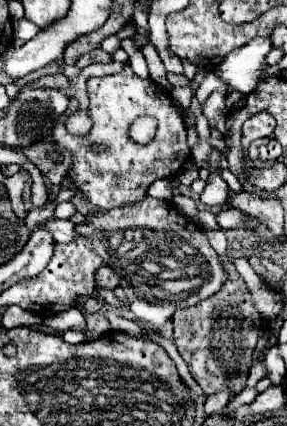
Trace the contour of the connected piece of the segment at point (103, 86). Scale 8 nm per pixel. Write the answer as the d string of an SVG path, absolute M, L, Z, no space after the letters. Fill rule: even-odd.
M128 65L114 75L90 77L88 97L88 115L92 119L92 129L84 137L76 137L66 131L66 119L80 109L76 99L72 99L68 113L60 117L60 123L52 131L52 139L72 157L72 167L68 169L66 179L74 183L76 189L98 209L110 209L128 201L142 201L148 187L156 179L172 179L188 163L190 147L186 141L182 109L172 101L172 95L160 89L152 79L140 79ZM142 115L150 115L158 121L156 135L146 145L136 143L128 133L130 125ZM116 175L122 179L116 181Z

